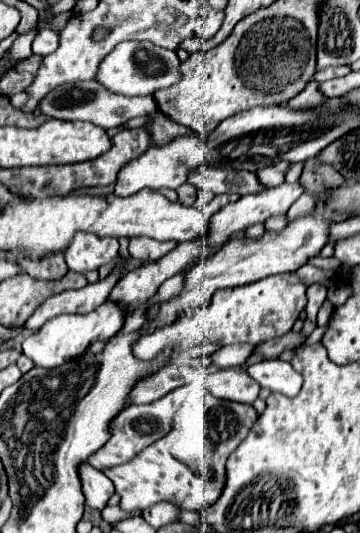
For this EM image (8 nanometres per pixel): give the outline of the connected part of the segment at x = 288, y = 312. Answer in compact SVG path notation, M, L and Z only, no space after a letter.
M295 273L275 275L273 279L261 279L261 283L237 287L237 291L217 291L209 307L201 307L201 311L191 311L189 315L185 315L185 319L177 319L177 323L171 323L169 327L161 327L141 337L133 347L133 355L137 359L149 361L155 359L161 351L165 351L165 347L187 349L199 343L247 343L241 339L255 339L251 345L261 345L269 339L281 337L291 331L299 313L305 309L305 291L307 285Z

